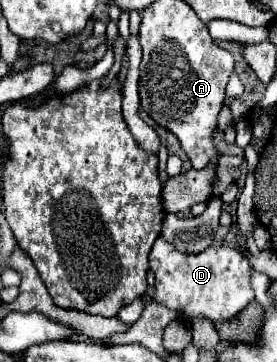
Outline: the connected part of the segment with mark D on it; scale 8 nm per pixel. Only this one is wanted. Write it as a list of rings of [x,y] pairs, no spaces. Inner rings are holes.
[[[158,236],[150,250],[150,268],[155,276],[154,300],[180,310],[182,320],[206,316],[214,324],[224,322],[238,316],[240,310],[254,298],[250,286],[250,262],[240,250],[210,246],[202,254],[184,254]]]

